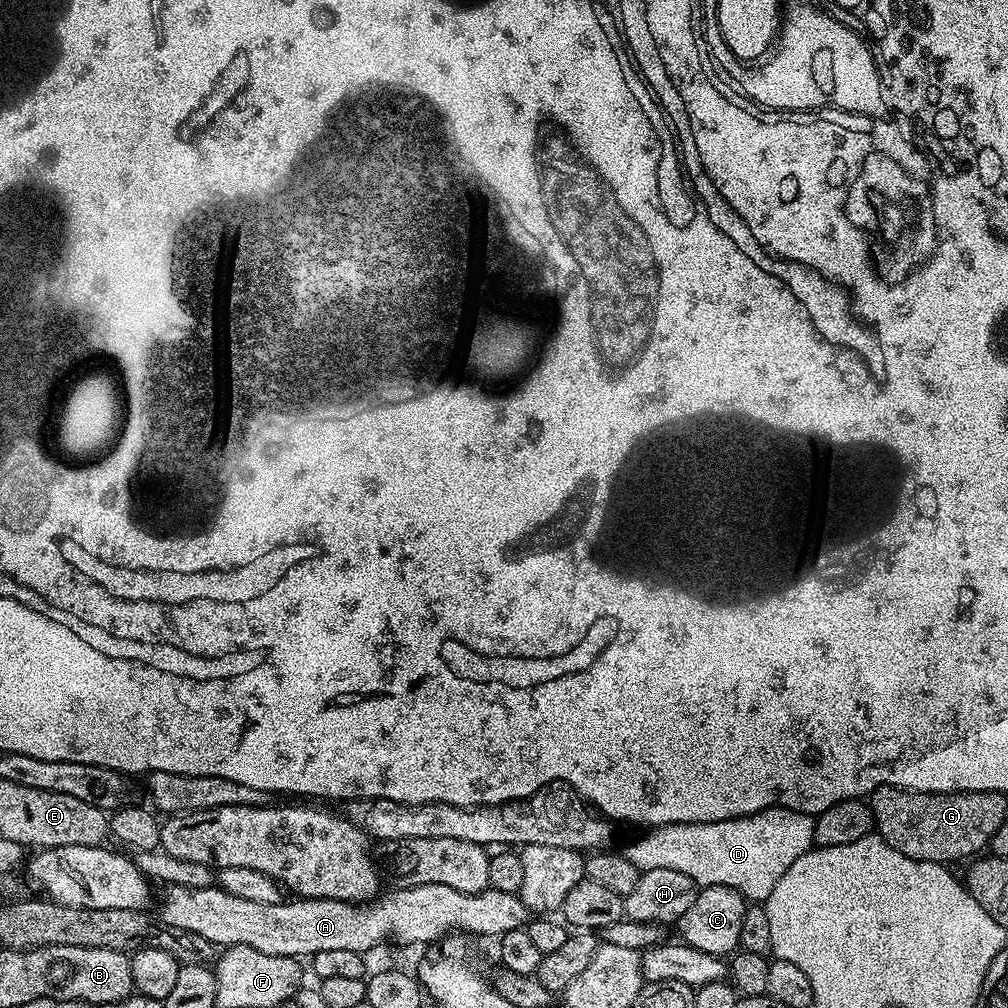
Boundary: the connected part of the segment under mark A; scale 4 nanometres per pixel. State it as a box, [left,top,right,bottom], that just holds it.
[158,884,530,958]

